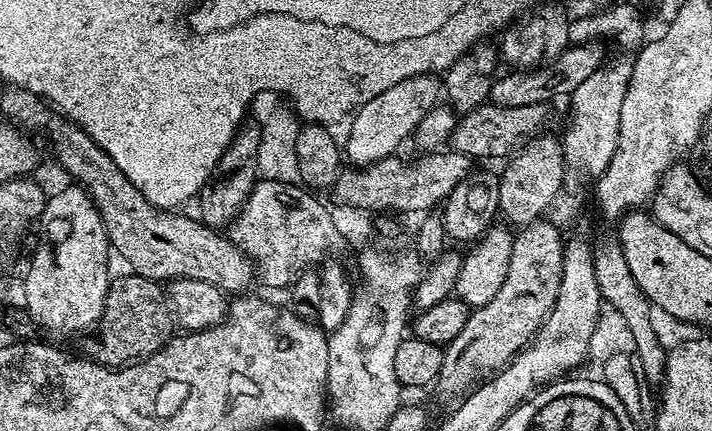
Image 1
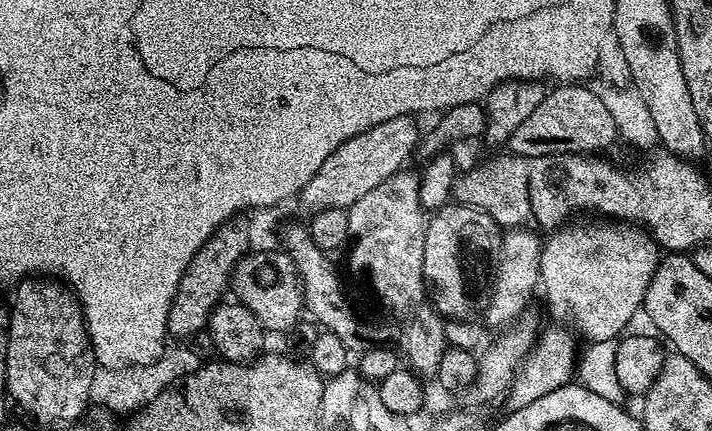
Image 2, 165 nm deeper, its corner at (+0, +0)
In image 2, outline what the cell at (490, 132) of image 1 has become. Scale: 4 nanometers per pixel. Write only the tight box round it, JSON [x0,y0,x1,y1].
[510,82,618,156]

